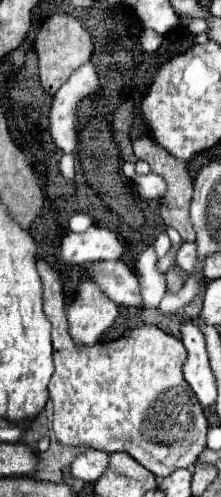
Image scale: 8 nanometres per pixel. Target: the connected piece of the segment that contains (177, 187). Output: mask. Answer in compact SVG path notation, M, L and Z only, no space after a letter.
M142 137L142 139L136 139L134 141L134 155L136 159L142 159L150 165L150 171L164 177L164 181L168 183L166 187L166 193L164 193L164 199L166 199L166 207L160 211L164 223L172 229L176 229L184 241L194 241L196 239L196 233L192 233L192 221L190 221L190 213L188 213L188 207L190 207L190 199L192 199L192 179L186 171L186 163L184 161L176 161L176 157L172 157L168 151L160 149L160 145L156 145L156 141L152 141L150 137Z

